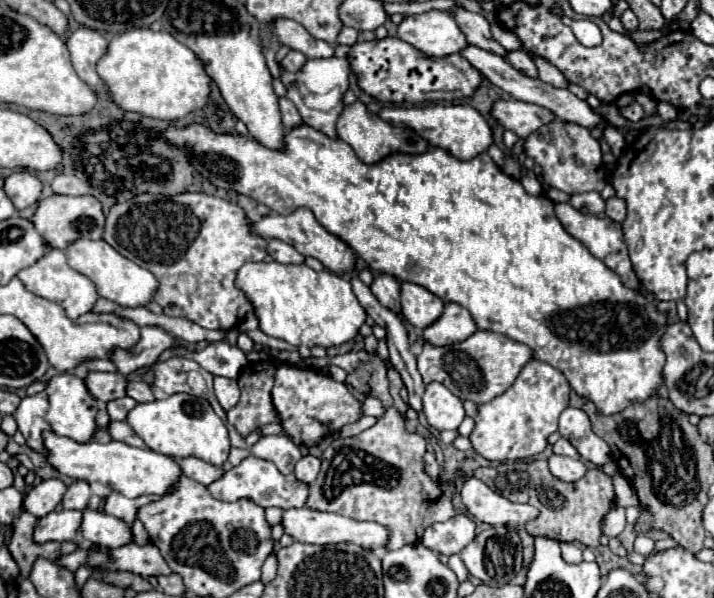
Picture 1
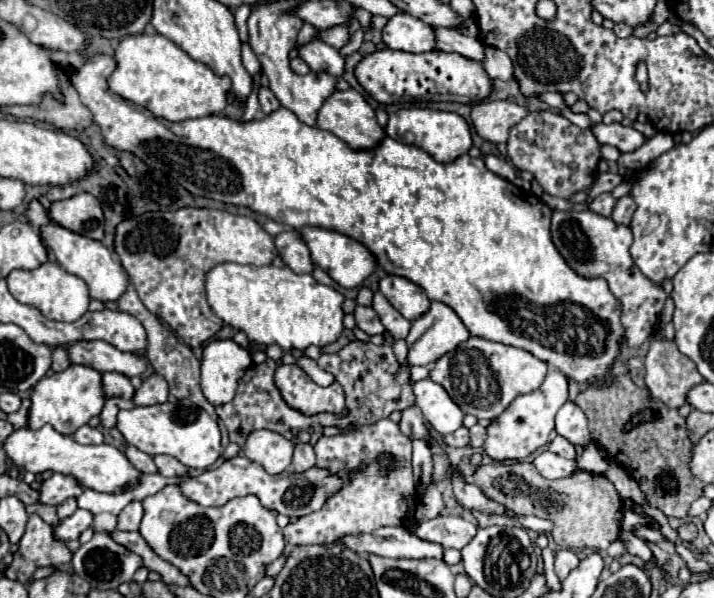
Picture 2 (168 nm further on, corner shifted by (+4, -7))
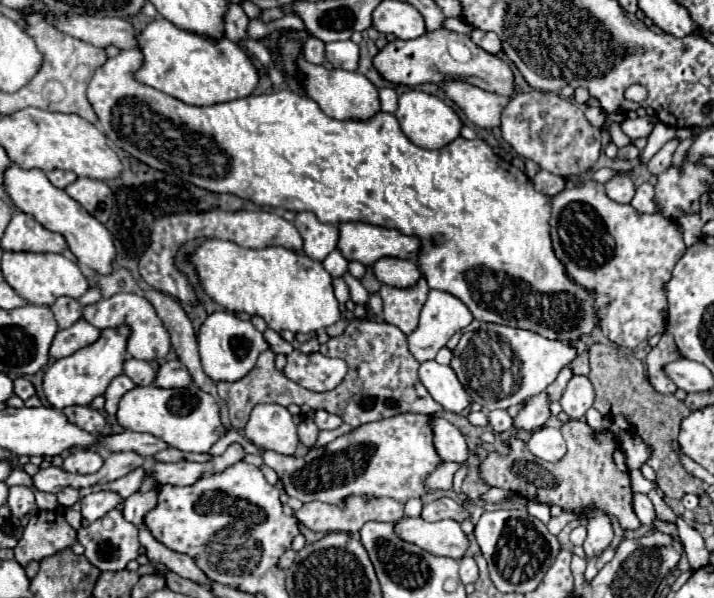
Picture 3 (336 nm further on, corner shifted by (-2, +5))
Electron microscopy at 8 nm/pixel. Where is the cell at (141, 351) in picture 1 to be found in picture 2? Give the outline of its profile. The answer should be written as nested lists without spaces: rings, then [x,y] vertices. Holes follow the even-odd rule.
[[[101,340],[77,342],[69,348],[73,364],[89,366],[97,372],[119,372],[123,376],[141,376],[147,370],[147,358],[141,352],[121,352]]]

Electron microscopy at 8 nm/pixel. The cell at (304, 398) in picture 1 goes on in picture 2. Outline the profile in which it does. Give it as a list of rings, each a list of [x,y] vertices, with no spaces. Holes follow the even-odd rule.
[[[297,364],[279,366],[275,370],[275,386],[279,388],[283,400],[305,416],[321,412],[339,414],[345,410],[345,394],[337,382],[321,388]]]

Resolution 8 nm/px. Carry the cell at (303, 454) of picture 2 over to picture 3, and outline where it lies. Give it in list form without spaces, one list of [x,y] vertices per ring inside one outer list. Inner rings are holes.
[[[305,418],[305,420],[297,426],[297,432],[299,432],[299,440],[301,440],[307,448],[313,448],[313,446],[315,446],[315,440],[317,440],[319,428],[315,426],[313,418]]]

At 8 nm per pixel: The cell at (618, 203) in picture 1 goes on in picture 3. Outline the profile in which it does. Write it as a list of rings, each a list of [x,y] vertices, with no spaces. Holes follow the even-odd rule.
[[[641,184],[635,192],[635,198],[631,200],[631,206],[637,210],[637,212],[645,212],[645,214],[655,214],[659,208],[657,208],[657,202],[655,202],[655,188],[651,184]]]

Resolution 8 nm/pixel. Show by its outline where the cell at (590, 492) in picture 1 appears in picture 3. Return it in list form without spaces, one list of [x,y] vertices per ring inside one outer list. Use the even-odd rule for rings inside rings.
[[[569,420],[561,426],[567,442],[567,454],[557,462],[545,462],[535,458],[525,444],[515,446],[505,458],[483,460],[481,476],[489,486],[503,490],[513,490],[523,494],[531,502],[541,502],[547,506],[559,506],[567,512],[583,514],[593,506],[603,508],[615,516],[623,528],[635,530],[641,526],[637,514],[633,512],[633,492],[629,482],[629,470],[625,466],[625,454],[611,430],[593,432],[585,420]]]

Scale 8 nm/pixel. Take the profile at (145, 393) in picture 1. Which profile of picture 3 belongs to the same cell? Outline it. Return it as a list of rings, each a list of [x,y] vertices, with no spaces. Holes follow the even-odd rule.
[[[179,360],[163,362],[157,372],[157,378],[155,378],[155,384],[159,388],[187,388],[191,382],[193,382],[193,378],[191,378],[189,370]]]

